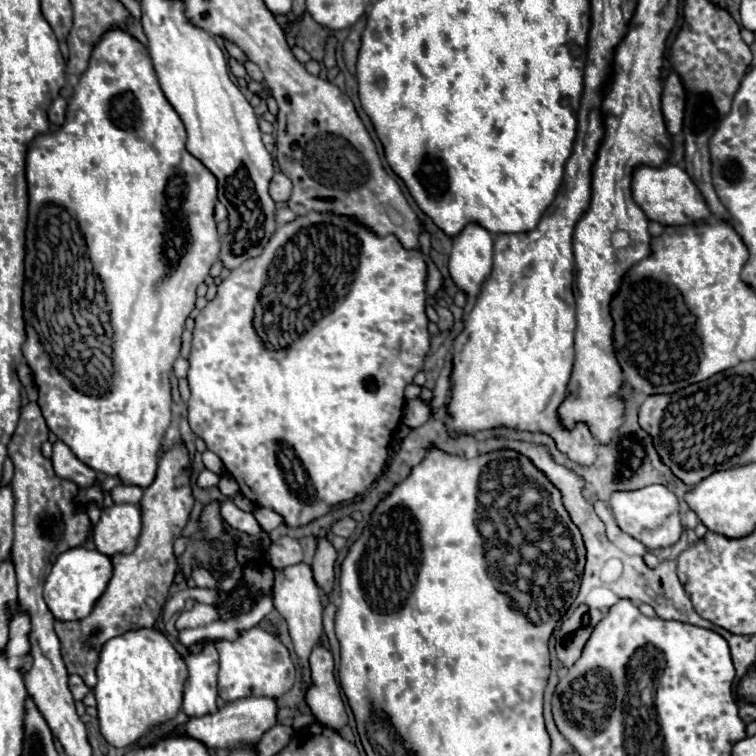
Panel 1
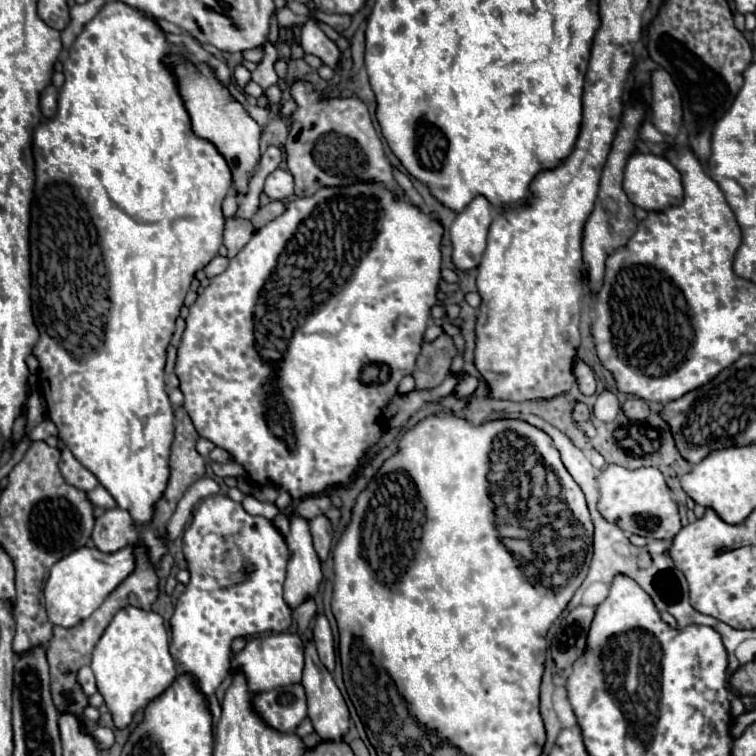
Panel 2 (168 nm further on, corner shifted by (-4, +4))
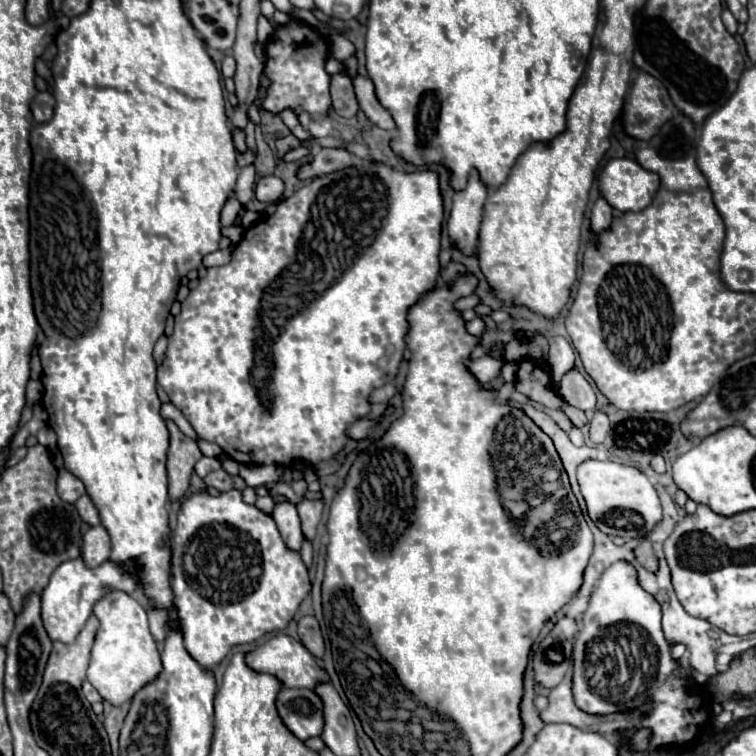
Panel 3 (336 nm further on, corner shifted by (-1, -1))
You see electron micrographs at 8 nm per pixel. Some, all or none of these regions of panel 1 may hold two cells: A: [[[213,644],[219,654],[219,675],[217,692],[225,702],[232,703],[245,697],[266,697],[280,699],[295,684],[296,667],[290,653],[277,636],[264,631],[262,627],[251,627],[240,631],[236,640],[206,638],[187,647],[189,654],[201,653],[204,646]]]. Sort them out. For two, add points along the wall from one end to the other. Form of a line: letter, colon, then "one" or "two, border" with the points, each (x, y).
A: one

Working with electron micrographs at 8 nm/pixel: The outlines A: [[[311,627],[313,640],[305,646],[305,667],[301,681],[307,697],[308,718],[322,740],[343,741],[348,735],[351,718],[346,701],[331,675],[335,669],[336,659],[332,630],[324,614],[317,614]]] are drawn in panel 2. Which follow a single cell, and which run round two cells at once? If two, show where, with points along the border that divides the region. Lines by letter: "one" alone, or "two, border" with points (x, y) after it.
A: two, border (313, 641), (317, 657), (331, 671)

